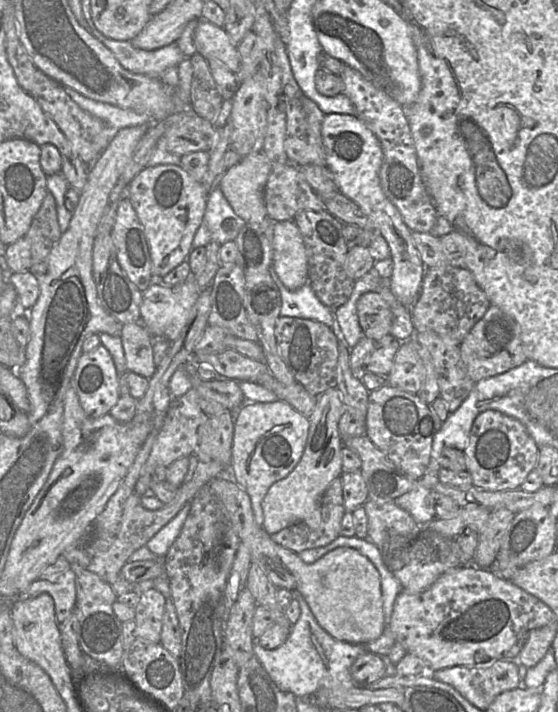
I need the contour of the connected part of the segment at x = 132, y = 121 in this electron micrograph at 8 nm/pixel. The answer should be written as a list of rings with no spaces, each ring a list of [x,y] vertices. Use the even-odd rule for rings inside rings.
[[[66,88],[66,92],[81,109],[101,119],[108,125],[109,129],[113,128],[117,132],[123,128],[157,122],[133,110],[119,108],[108,103],[102,103],[87,98],[70,88]]]

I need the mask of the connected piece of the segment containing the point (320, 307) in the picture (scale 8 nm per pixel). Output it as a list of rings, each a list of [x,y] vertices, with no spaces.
[[[279,280],[276,282],[282,299],[281,317],[311,319],[332,327],[334,324],[333,310],[319,300],[309,283],[290,291]]]

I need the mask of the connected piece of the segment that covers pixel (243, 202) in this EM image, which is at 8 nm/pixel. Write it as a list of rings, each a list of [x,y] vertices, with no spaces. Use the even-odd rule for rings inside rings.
[[[262,152],[250,153],[219,178],[217,187],[246,223],[268,218],[263,191],[271,169],[272,163]]]

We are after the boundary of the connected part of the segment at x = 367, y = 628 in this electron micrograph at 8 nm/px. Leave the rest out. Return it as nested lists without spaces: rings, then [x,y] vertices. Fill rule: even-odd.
[[[256,522],[256,530],[245,533],[251,565],[261,569],[268,579],[278,588],[290,590],[300,595],[307,603],[319,625],[331,636],[351,644],[365,644],[376,640],[388,626],[384,621],[381,578],[375,565],[359,551],[351,548],[337,548],[314,563],[304,563],[297,553],[274,542],[262,525]]]

